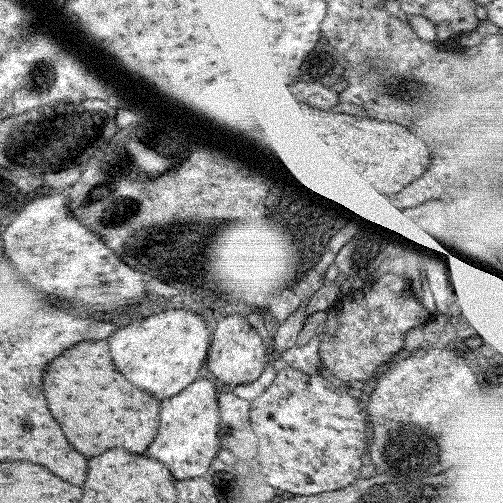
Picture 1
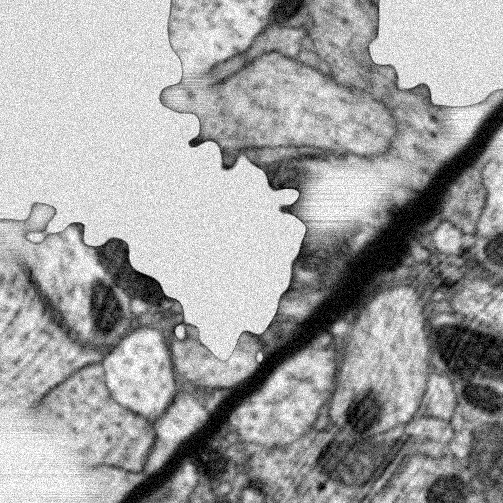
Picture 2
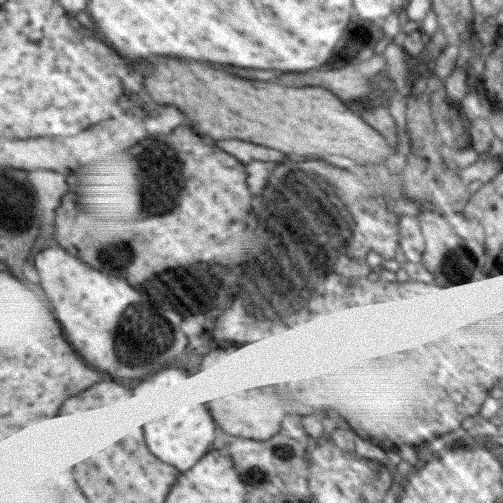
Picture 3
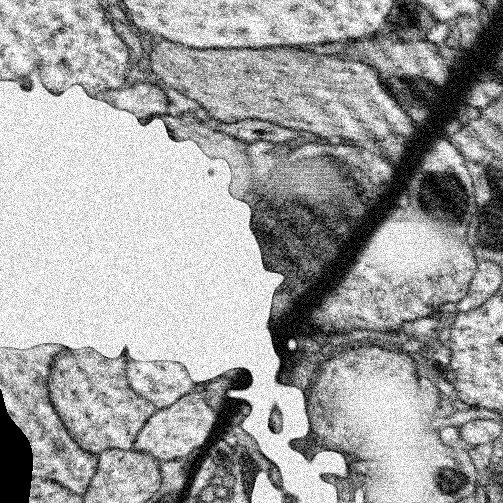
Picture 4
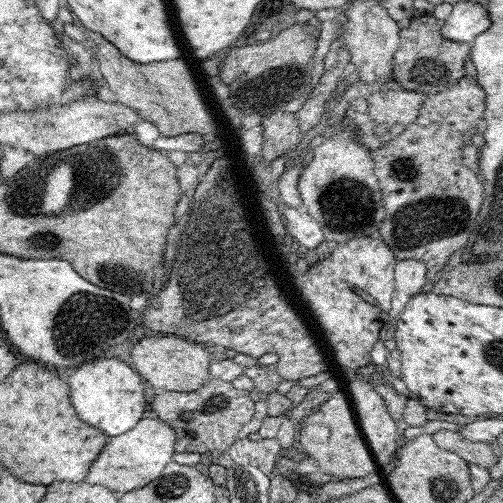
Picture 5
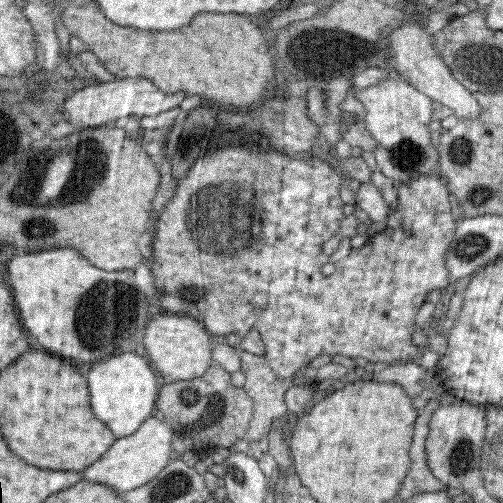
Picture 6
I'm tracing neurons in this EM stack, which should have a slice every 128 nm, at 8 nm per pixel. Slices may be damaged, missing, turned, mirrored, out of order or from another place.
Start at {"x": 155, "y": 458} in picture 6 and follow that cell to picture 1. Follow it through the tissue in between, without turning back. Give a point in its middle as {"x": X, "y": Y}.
{"x": 188, "y": 440}

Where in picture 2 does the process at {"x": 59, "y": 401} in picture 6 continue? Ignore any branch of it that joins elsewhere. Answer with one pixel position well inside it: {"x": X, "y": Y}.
{"x": 83, "y": 428}

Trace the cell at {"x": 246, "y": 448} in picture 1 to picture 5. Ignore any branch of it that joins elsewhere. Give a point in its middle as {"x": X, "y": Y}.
{"x": 210, "y": 417}

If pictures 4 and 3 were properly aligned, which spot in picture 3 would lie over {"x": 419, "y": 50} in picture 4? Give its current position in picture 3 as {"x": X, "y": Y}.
{"x": 368, "y": 63}

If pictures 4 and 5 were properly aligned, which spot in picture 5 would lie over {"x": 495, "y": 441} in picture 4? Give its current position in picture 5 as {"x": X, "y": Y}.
{"x": 490, "y": 448}

